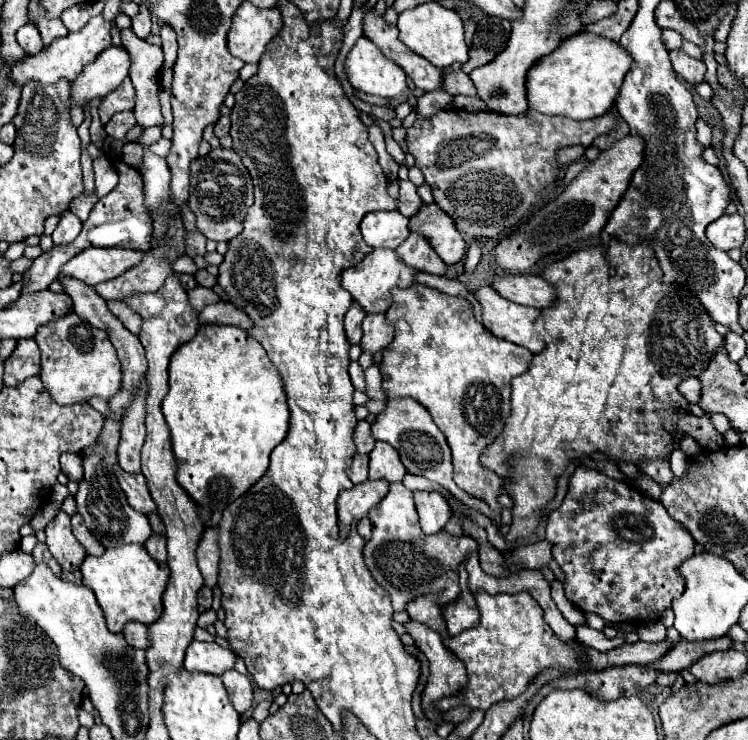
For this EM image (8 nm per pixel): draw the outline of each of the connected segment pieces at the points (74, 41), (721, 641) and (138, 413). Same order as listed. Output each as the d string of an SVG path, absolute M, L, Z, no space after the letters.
M94 16L82 30L70 32L68 36L52 42L48 48L42 48L42 52L38 52L36 56L28 56L28 58L20 60L20 64L16 64L16 68L12 68L12 76L16 76L16 84L20 84L20 86L24 86L26 82L56 84L62 78L72 82L84 70L84 66L90 64L92 60L96 60L96 56L102 50L106 50L108 46L112 46L110 22L106 22L102 16Z
M726 636L716 638L716 640L704 640L704 642L700 640L696 644L692 644L688 640L680 640L666 656L662 656L652 666L662 672L680 672L680 670L686 670L688 666L692 666L704 654L710 654L714 650L728 650L730 644L732 644L732 640L728 640Z
M142 382L140 392L136 394L134 402L130 404L130 408L124 414L122 420L122 440L118 446L118 460L122 470L130 472L130 474L138 474L140 472L140 450L146 438L146 426L144 426L144 418L146 418L146 382Z

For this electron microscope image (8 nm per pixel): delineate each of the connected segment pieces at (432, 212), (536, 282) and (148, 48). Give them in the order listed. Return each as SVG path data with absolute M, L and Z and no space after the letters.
M436 204L420 206L420 210L410 218L408 228L410 232L422 234L444 260L444 264L458 264L466 254L466 242L462 234Z
M496 272L492 276L490 286L500 292L506 300L512 300L516 304L532 306L532 308L548 308L556 292L554 288L536 274L508 274L508 272Z
M130 28L120 30L122 46L132 56L130 78L136 88L136 106L138 106L138 124L148 126L162 126L164 118L160 114L158 102L158 76L164 62L164 54L160 46L152 46L140 40Z

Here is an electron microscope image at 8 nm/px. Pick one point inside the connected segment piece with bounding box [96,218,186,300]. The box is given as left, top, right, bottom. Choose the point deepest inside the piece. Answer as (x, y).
(148, 277)

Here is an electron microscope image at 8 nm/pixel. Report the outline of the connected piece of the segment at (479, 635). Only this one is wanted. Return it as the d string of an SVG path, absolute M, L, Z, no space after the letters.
M428 594L408 604L406 612L412 620L422 622L434 630L438 630L444 638L444 646L452 650L468 670L468 686L452 698L442 698L436 702L440 710L450 710L458 704L464 704L468 708L480 708L488 710L492 704L500 700L512 700L528 688L530 680L536 678L546 668L556 670L578 670L582 666L582 652L580 644L574 640L572 644L562 644L552 628L544 622L544 610L538 606L538 602L528 594L476 594L476 604L482 614L480 626L460 632L458 636L448 636L444 628L442 618L442 606L436 604L438 596Z

